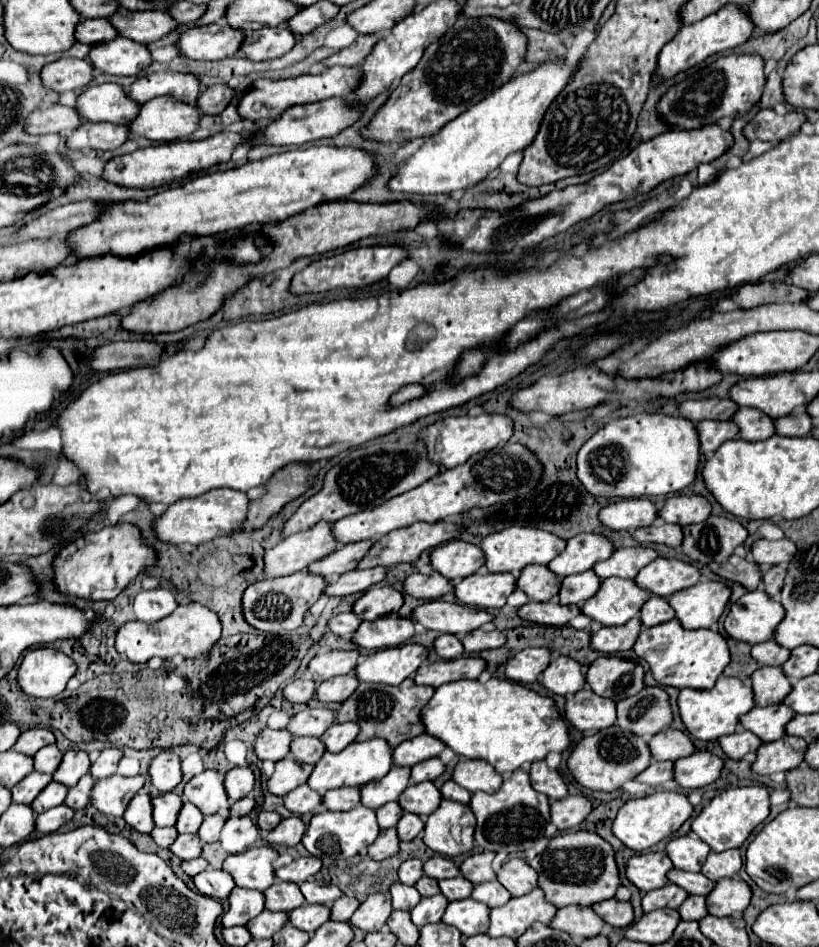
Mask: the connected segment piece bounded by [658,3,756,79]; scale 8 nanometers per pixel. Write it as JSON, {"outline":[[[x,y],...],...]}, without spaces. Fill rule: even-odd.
{"outline":[[[724,5],[724,9],[696,21],[696,23],[690,23],[690,25],[682,25],[680,31],[676,33],[676,37],[666,43],[658,55],[658,71],[660,71],[660,77],[668,79],[668,77],[674,77],[676,73],[692,67],[692,65],[698,65],[702,63],[708,55],[714,55],[714,53],[722,53],[722,51],[728,51],[728,49],[734,49],[742,43],[746,43],[752,33],[754,33],[754,23],[748,15],[748,9],[746,7],[738,7],[738,5]]]}

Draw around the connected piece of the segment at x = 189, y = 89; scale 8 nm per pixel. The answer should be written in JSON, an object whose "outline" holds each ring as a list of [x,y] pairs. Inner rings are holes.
{"outline":[[[150,73],[134,81],[128,89],[130,99],[138,103],[146,103],[148,99],[160,95],[172,95],[184,103],[196,103],[200,95],[200,77],[194,73]]]}

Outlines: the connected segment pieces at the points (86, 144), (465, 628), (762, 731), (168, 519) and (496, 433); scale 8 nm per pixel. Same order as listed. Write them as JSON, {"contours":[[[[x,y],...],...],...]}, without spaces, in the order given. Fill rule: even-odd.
{"contours":[[[[82,123],[68,139],[70,149],[118,149],[130,139],[128,125],[112,123]]],[[[436,599],[416,607],[414,619],[422,623],[426,629],[434,629],[438,633],[466,635],[468,631],[474,631],[484,623],[490,623],[494,615],[490,615],[484,609],[474,609],[462,603],[448,603],[448,601]]],[[[780,703],[780,705],[768,705],[768,707],[754,707],[744,717],[740,717],[740,725],[748,731],[754,731],[764,743],[776,741],[786,735],[784,727],[794,717],[794,711]]],[[[216,489],[208,491],[196,499],[182,499],[172,503],[156,521],[154,529],[160,541],[164,543],[190,543],[190,545],[200,545],[208,543],[216,537],[222,535],[234,535],[240,531],[240,523],[248,517],[248,495],[242,491],[232,491],[232,489]]],[[[488,413],[478,417],[444,417],[432,425],[428,425],[420,439],[428,447],[428,455],[432,461],[438,461],[442,467],[450,469],[460,463],[464,463],[468,457],[480,451],[488,451],[500,443],[506,443],[514,433],[514,421],[508,415],[500,413]]]]}

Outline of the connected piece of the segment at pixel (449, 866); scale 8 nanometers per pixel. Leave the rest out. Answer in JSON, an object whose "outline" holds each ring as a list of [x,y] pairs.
{"outline":[[[436,855],[424,863],[424,875],[440,881],[440,879],[448,879],[448,877],[458,877],[460,869],[452,859]]]}

